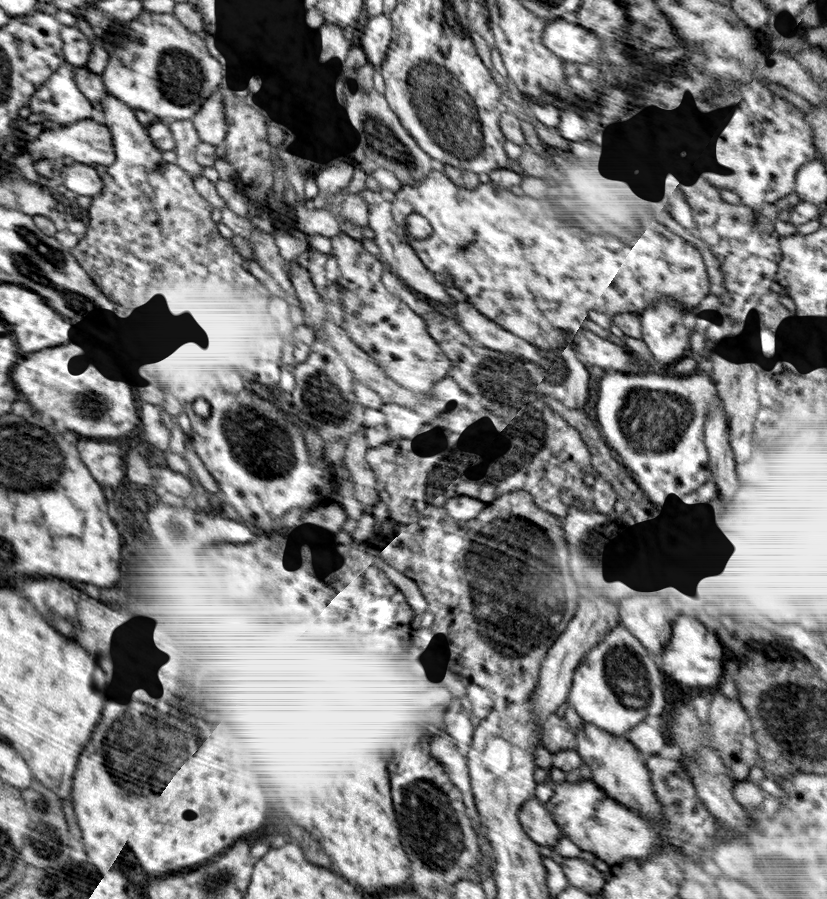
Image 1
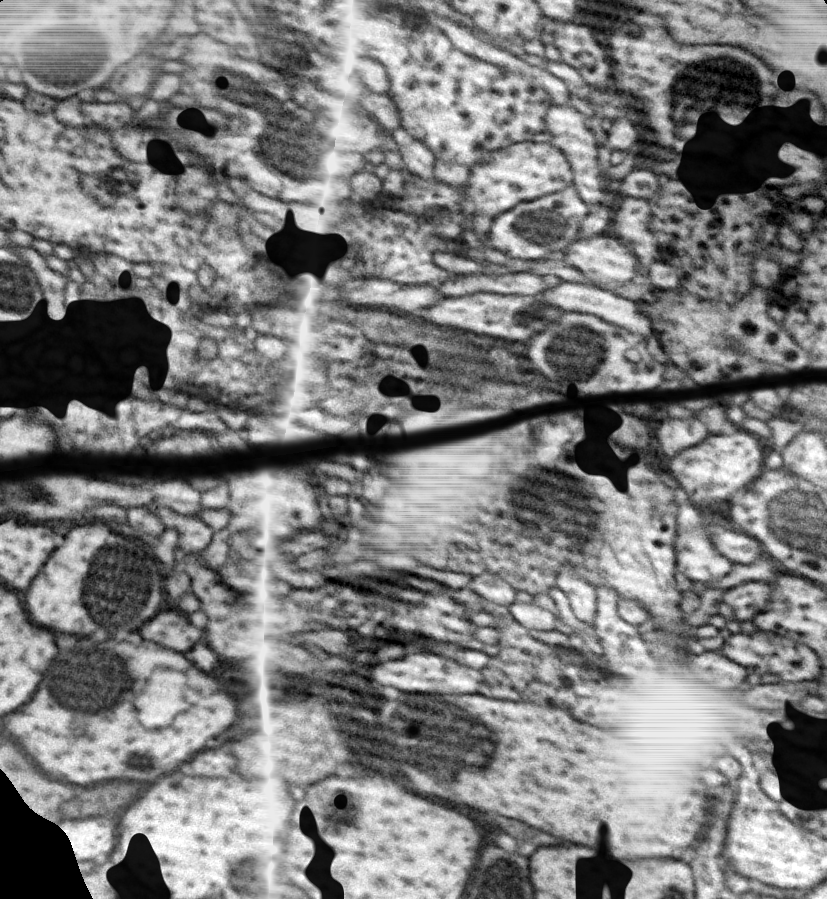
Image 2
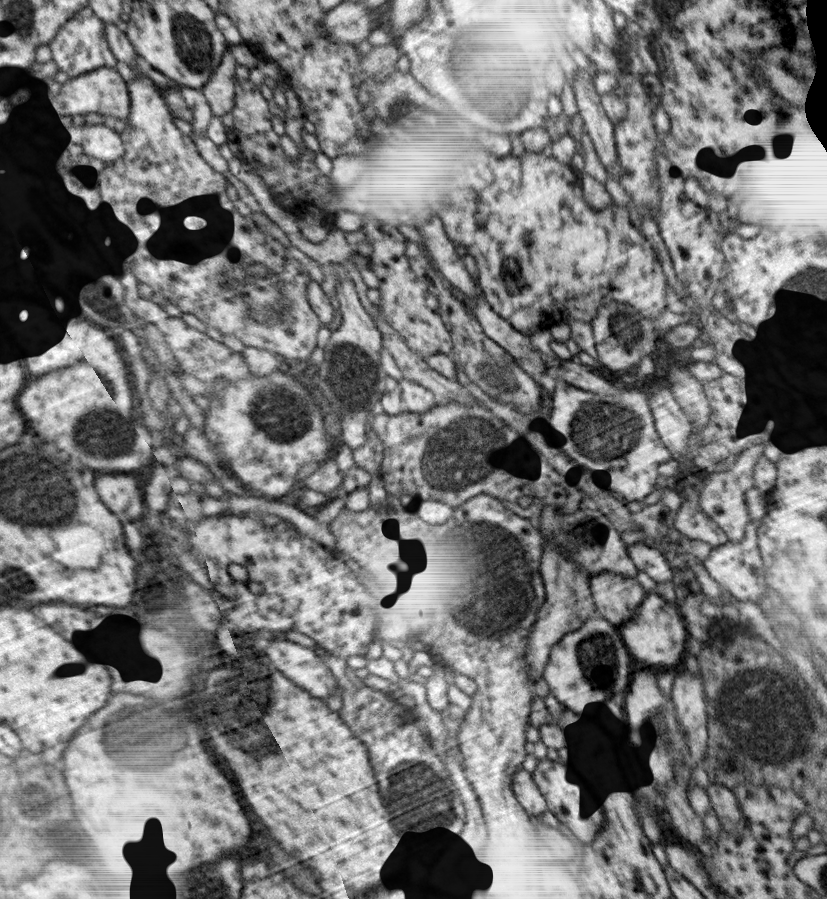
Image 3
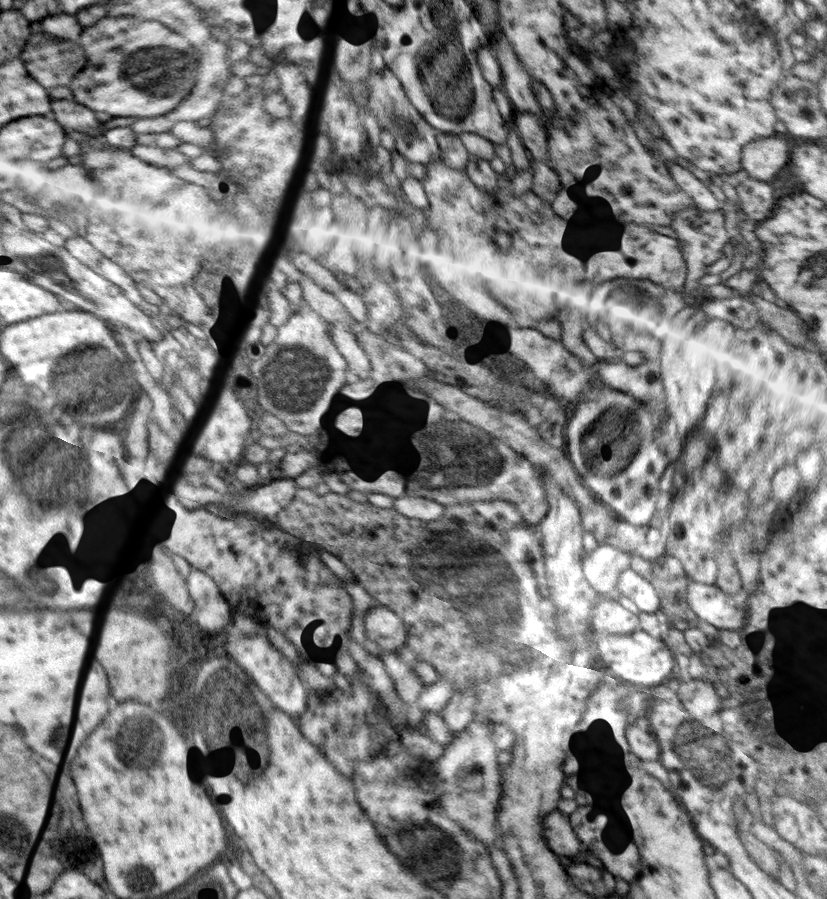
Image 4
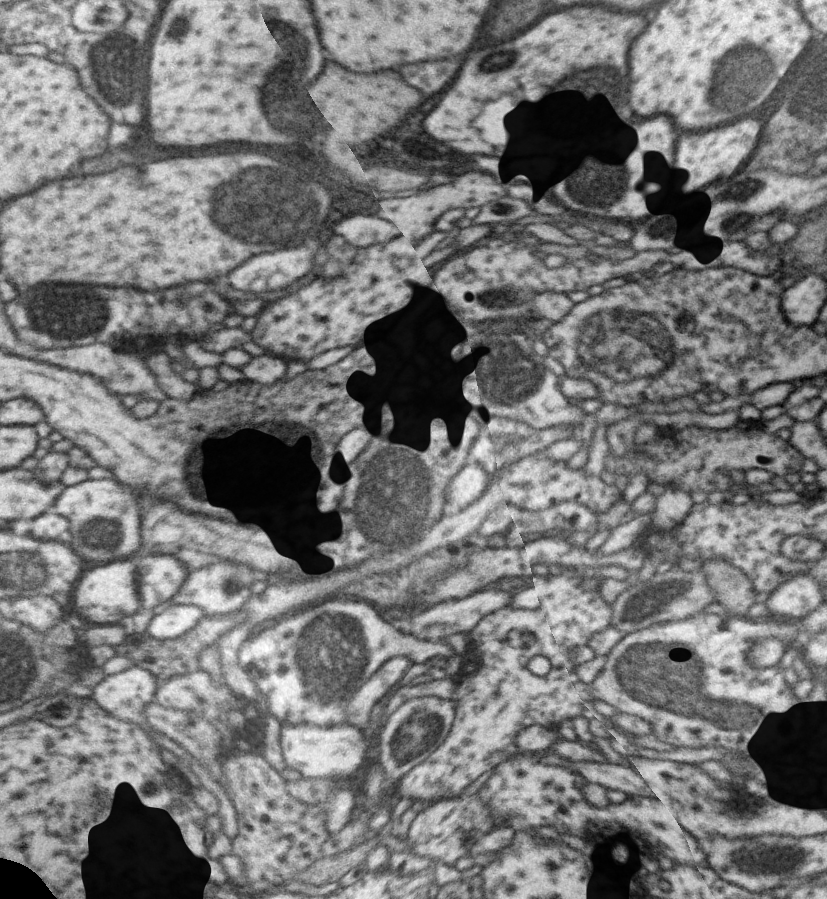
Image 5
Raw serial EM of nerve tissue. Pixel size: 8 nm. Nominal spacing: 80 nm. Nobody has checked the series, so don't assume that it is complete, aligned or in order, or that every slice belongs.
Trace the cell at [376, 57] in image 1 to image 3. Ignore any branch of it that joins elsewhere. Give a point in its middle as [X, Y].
[407, 10]

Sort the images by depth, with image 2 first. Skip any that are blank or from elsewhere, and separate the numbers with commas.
2, 4, 5, 3, 1

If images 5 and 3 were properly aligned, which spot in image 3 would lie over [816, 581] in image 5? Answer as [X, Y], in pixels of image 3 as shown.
[334, 11]

